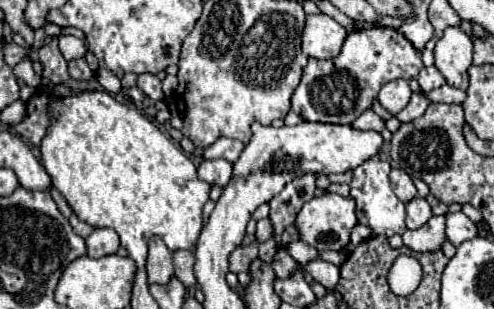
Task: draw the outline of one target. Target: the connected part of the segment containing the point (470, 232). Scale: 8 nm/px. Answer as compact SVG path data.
M462 211L446 215L446 237L454 247L460 247L464 241L474 239L476 235L476 225Z

